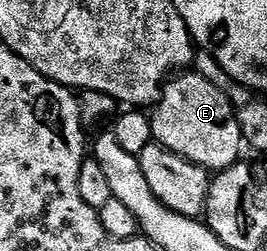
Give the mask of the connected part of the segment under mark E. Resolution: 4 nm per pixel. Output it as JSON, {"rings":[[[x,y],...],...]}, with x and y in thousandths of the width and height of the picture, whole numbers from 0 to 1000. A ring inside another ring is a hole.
{"rings":[[[670,287],[629,311],[610,335],[610,367],[596,382],[596,402],[581,410],[558,466],[569,554],[633,606],[659,614],[663,625],[685,625],[693,637],[738,653],[757,677],[816,685],[858,669],[876,645],[891,645],[914,625],[918,570],[888,426],[828,351],[783,331],[764,303],[734,287]]]}

